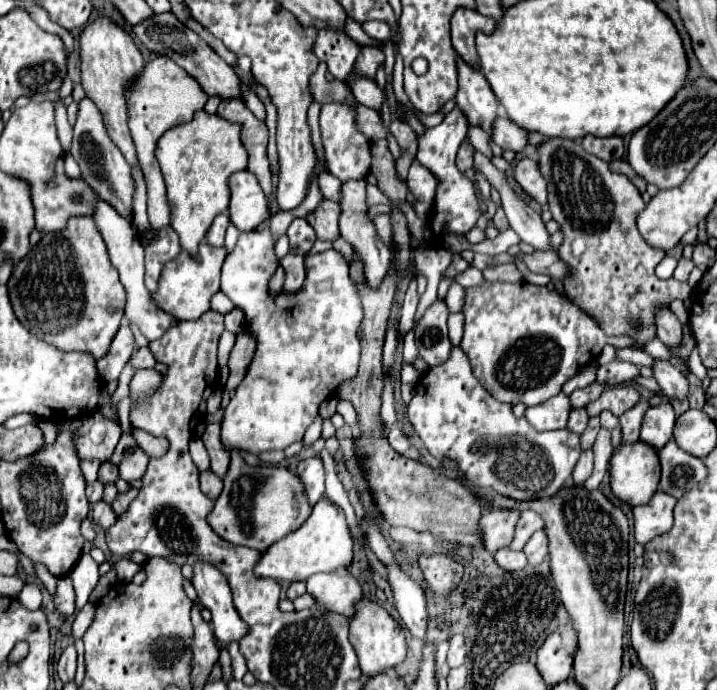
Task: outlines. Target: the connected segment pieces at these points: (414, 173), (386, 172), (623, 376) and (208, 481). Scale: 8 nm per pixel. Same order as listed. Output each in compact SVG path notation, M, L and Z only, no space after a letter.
M414 160L408 172L408 186L416 198L416 204L414 204L416 214L420 218L426 218L430 214L430 208L436 196L438 178L428 168L424 168L418 160Z
M374 140L370 144L370 172L376 177L378 186L392 200L406 200L406 184L396 178L395 160L390 153L387 140Z
M614 360L610 364L600 366L598 370L598 382L606 384L606 386L618 386L618 384L626 384L630 380L634 380L640 374L640 368L630 364L630 362L622 362L622 360Z
M212 470L200 472L200 490L210 498L216 500L218 492L222 490L222 478L218 478Z

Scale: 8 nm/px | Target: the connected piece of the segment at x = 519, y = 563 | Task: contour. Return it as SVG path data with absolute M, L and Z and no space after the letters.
M502 548L502 550L498 550L495 553L494 558L496 558L498 566L502 566L502 568L506 568L506 570L510 570L510 572L514 572L514 570L522 570L522 568L528 564L526 554L524 554L522 550Z

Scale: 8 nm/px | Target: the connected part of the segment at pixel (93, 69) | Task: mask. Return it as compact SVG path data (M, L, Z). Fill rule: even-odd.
M98 16L88 22L80 34L80 70L82 70L82 86L86 96L94 100L94 104L104 114L106 130L112 142L120 148L128 164L136 164L136 150L130 138L130 130L126 124L126 100L124 100L124 84L132 80L140 68L144 68L144 60L140 50L136 48L132 36L118 26L108 16Z

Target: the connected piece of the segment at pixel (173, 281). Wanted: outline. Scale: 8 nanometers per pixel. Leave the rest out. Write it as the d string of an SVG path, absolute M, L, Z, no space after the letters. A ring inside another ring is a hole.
M206 242L200 244L200 252L196 258L188 256L186 252L180 252L174 260L170 260L160 274L158 290L150 294L152 302L172 314L176 320L196 320L200 318L206 310L210 310L210 298L220 290L220 268L226 258L224 248L210 248Z

